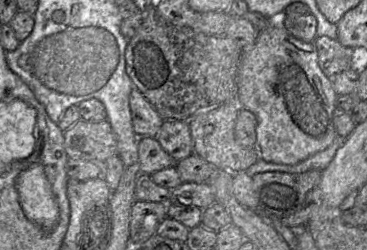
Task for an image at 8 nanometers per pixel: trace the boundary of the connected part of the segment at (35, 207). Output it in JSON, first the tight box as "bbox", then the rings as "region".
{"bbox":[16,164,59,230],"region":[[[33,164],[16,181],[19,201],[26,217],[44,230],[52,230],[59,218],[59,207],[42,165]]]}

